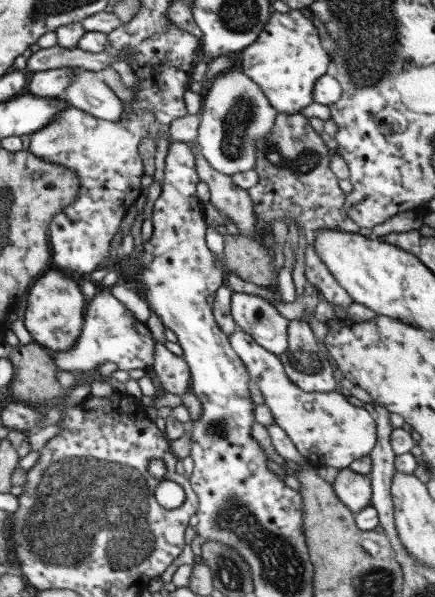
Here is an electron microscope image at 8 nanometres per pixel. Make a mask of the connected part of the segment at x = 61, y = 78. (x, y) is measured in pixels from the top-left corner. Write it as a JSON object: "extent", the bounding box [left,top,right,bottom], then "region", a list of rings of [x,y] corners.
{"extent":[26,67,74,98],"region":[[[57,67],[44,72],[34,72],[26,85],[27,93],[36,97],[55,98],[66,89],[74,74],[71,67]]]}

